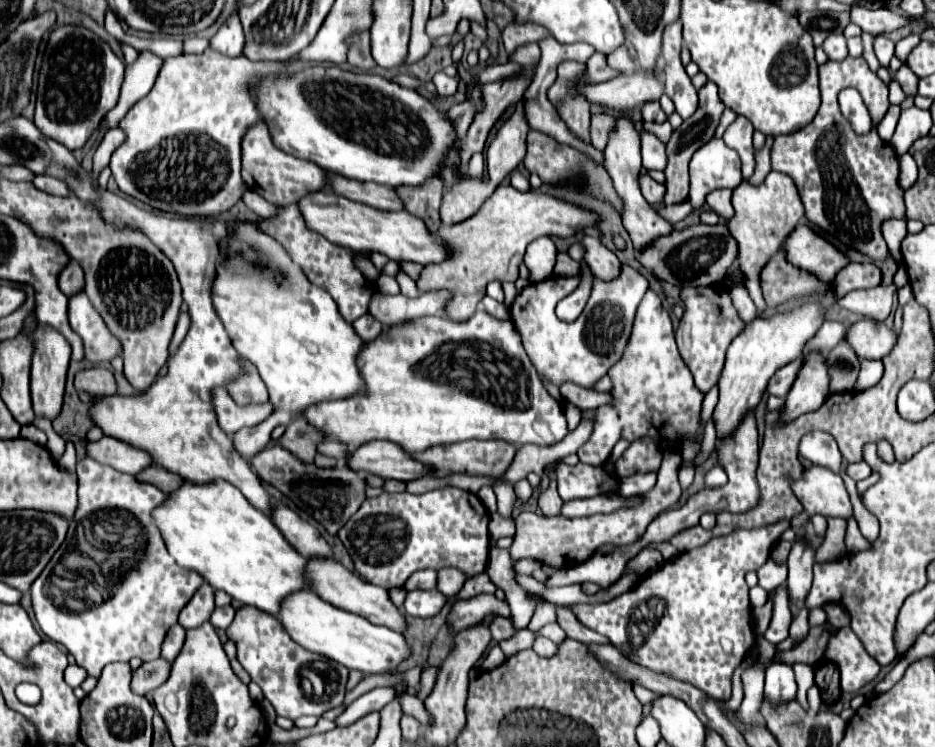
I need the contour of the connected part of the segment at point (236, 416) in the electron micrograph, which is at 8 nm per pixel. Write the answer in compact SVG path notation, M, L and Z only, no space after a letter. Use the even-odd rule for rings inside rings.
M215 390L215 410L219 418L219 426L227 436L233 436L237 430L255 426L263 422L271 414L271 404L251 404L251 406L237 406L227 390Z

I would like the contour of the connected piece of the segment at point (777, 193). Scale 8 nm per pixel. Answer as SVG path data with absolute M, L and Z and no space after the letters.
M771 171L762 184L753 186L749 182L741 184L733 190L732 205L734 208L733 218L729 218L729 232L737 242L737 262L741 272L745 274L745 288L755 302L757 310L765 310L765 300L761 294L761 284L759 284L759 270L769 262L773 254L777 254L779 246L787 238L787 234L795 228L795 224L803 218L803 204L799 192L793 180L780 172Z

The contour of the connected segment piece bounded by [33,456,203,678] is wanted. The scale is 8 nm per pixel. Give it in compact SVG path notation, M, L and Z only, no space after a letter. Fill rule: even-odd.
M83 456L77 462L77 476L79 476L79 510L87 510L87 556L93 556L91 552L97 550L103 550L107 554L115 552L113 558L107 558L107 592L105 592L107 598L103 598L101 604L89 606L83 612L67 612L69 616L63 616L65 610L59 608L57 604L43 606L43 598L33 598L33 610L43 634L63 644L69 650L69 654L73 654L77 664L87 670L89 676L99 678L103 666L109 662L129 662L131 658L141 658L143 662L147 662L159 658L167 630L177 622L181 608L191 600L195 590L203 584L203 578L199 578L199 574L195 574L193 570L181 568L167 554L167 546L159 534L159 528L155 526L151 514L157 506L161 506L167 500L167 494L163 494L159 488L147 482L139 482L131 474L117 472L115 468L95 462L93 458L87 456ZM115 540L119 540L119 550L113 544Z

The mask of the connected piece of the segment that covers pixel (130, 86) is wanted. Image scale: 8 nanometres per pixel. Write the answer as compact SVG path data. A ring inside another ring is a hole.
M141 52L137 62L127 66L125 82L121 88L121 98L119 98L117 106L105 116L107 128L117 128L121 118L127 114L127 110L149 94L149 90L153 88L153 84L157 80L161 64L163 62L157 56L153 56L151 52Z

